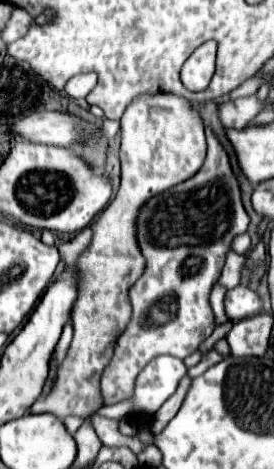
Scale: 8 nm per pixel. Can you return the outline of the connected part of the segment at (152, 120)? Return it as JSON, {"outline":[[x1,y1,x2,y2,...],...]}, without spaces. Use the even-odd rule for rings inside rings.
{"outline":[[141,94,137,96,123,112,121,116,121,184,119,190,115,192,113,200,109,206,97,216,97,220,91,224,93,236,91,244,79,254,77,258,77,300,71,308,71,322,73,322,73,340,67,350,65,360,57,368,55,384,51,392,35,402,29,410,33,414,41,412,51,412,57,418,65,416,91,416,95,414,103,404,99,396,99,378,103,368,109,364,109,354,111,352,117,336,121,330,125,330,125,322,129,322,131,306,129,306,129,288,133,282,141,276,145,268,145,260,141,258,141,250,137,250,137,238,135,238,135,220,137,220,137,210,153,196,161,194,191,176,199,172,205,160,205,132,203,132,203,122,201,116,191,108,191,104,175,94]]}

